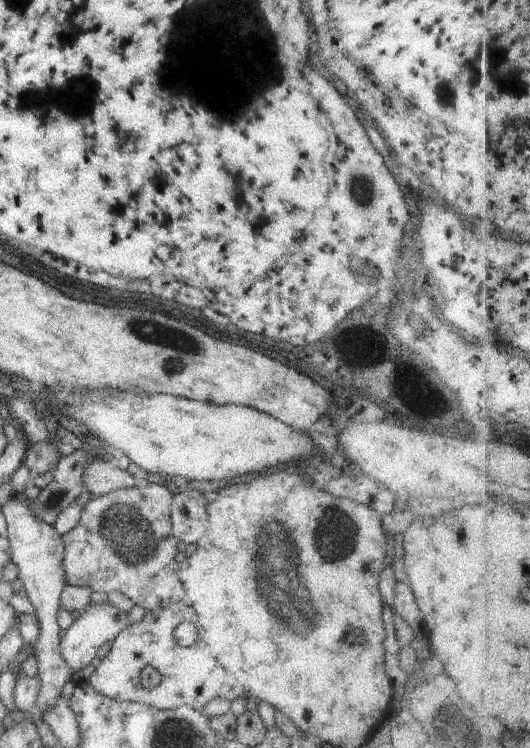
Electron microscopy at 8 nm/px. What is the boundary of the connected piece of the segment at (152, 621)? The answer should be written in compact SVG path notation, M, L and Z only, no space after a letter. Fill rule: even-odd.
M185 601L174 603L164 609L152 612L146 611L146 615L142 620L124 628L124 630L114 638L110 652L100 660L100 666L92 672L92 676L88 678L87 682L96 692L100 692L100 694L108 696L108 698L116 700L116 702L128 701L142 703L164 711L178 709L182 706L190 706L190 708L201 712L204 706L215 698L226 699L231 702L238 698L245 698L247 696L246 688L238 682L234 674L226 672L216 661L216 658L214 658L212 654L209 654L202 640L201 633L200 639L189 648L183 648L176 643L173 632L181 622L194 624L200 633L198 616L196 616L196 612L194 612ZM146 666L152 666L152 668L156 669L160 673L160 676L162 676L160 684L152 688L152 690L144 688L141 684L140 675L142 668L146 668Z

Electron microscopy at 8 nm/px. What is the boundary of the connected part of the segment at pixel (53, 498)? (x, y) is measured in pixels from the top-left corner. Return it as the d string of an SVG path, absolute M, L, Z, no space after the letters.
M74 450L69 456L58 460L54 480L40 490L37 499L27 502L38 520L54 527L58 514L76 502L85 489L82 470L90 462L90 456L84 450Z

